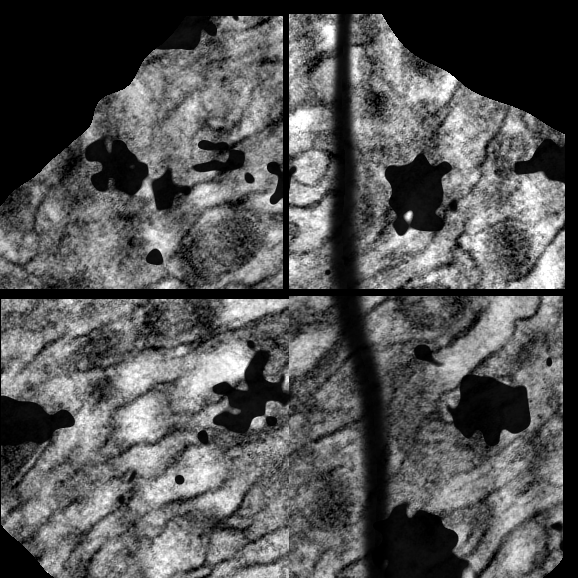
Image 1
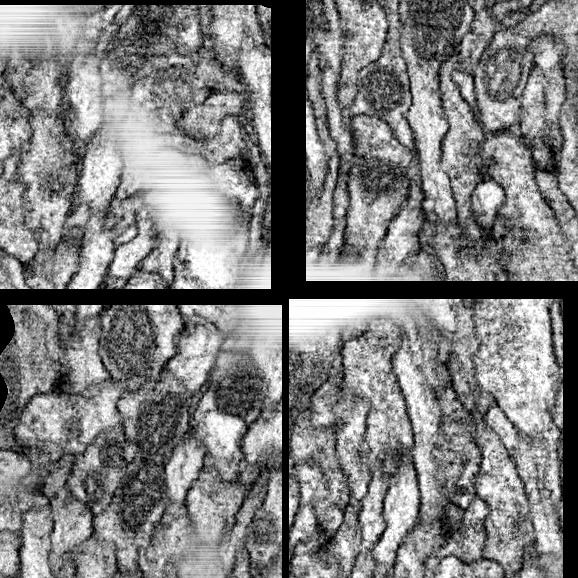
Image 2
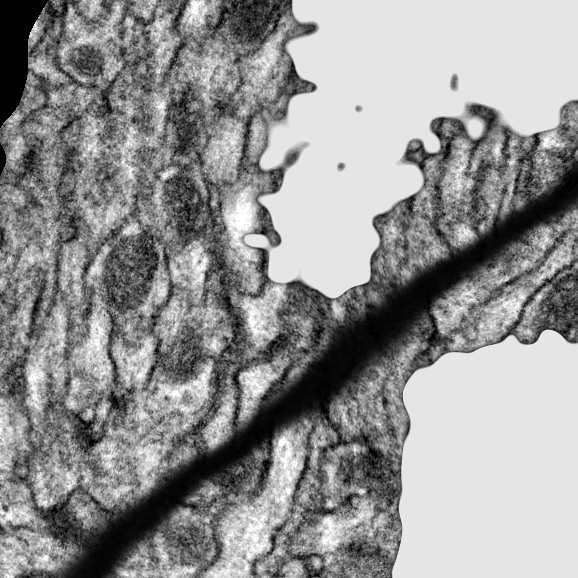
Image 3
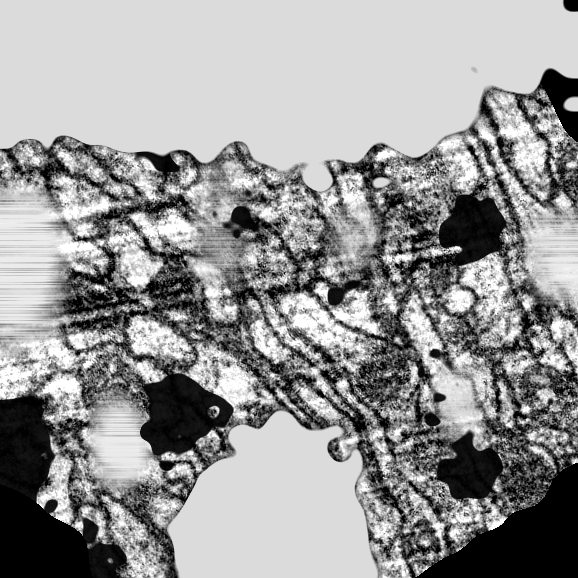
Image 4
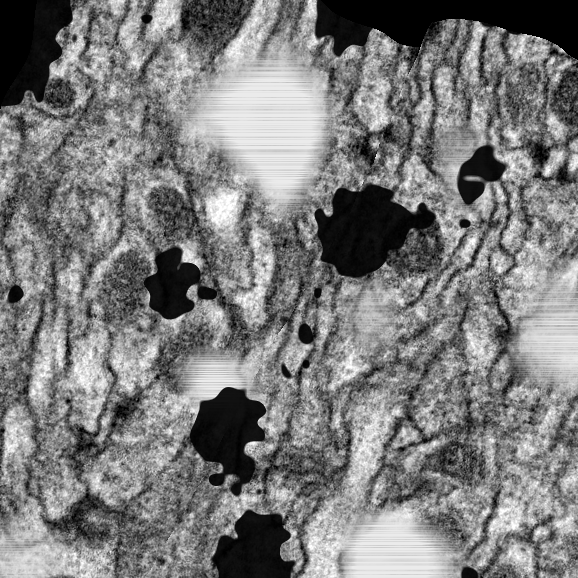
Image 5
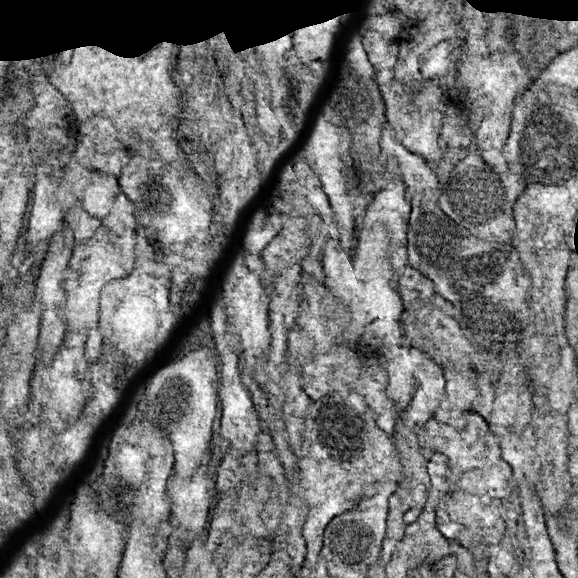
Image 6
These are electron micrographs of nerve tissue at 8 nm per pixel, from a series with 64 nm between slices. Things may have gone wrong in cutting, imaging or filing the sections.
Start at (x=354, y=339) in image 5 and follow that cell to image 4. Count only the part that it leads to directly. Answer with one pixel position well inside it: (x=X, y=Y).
(x=352, y=305)

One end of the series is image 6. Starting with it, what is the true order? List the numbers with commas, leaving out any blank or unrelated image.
6, 5, 3, 1, 4, 2

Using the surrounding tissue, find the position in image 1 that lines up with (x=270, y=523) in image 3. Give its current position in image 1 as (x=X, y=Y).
(x=508, y=322)

